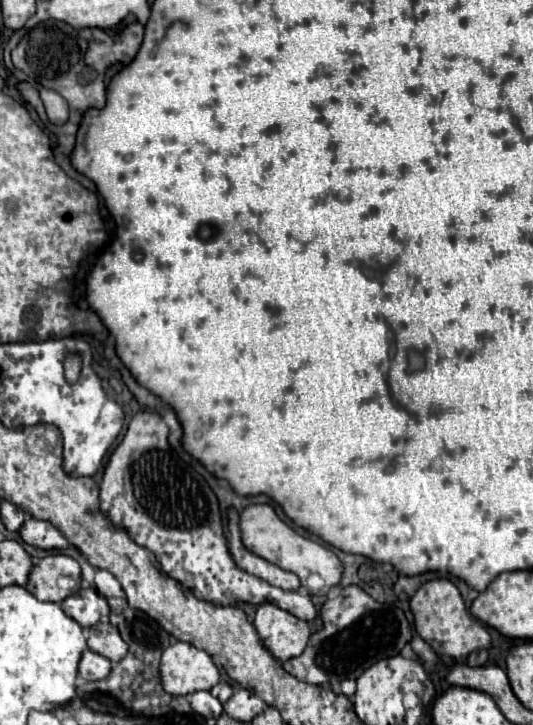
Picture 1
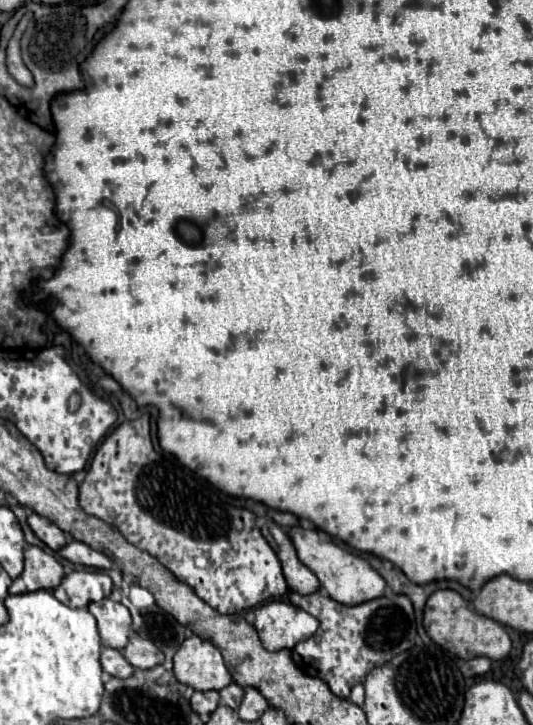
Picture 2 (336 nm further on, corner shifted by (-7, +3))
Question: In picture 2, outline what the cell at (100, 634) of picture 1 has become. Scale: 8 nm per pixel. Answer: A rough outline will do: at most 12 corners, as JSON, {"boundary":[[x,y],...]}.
{"boundary":[[131,637],[123,655],[135,669],[165,661],[153,641]]}

